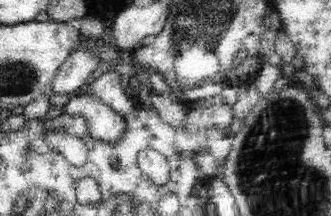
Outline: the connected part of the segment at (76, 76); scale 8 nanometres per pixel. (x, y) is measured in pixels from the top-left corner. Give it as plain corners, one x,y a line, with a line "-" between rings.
78,49
60,67
58,75
52,81
52,89
56,95
66,95
78,91
82,85
86,85
88,77
96,71
100,65
100,59
90,49

